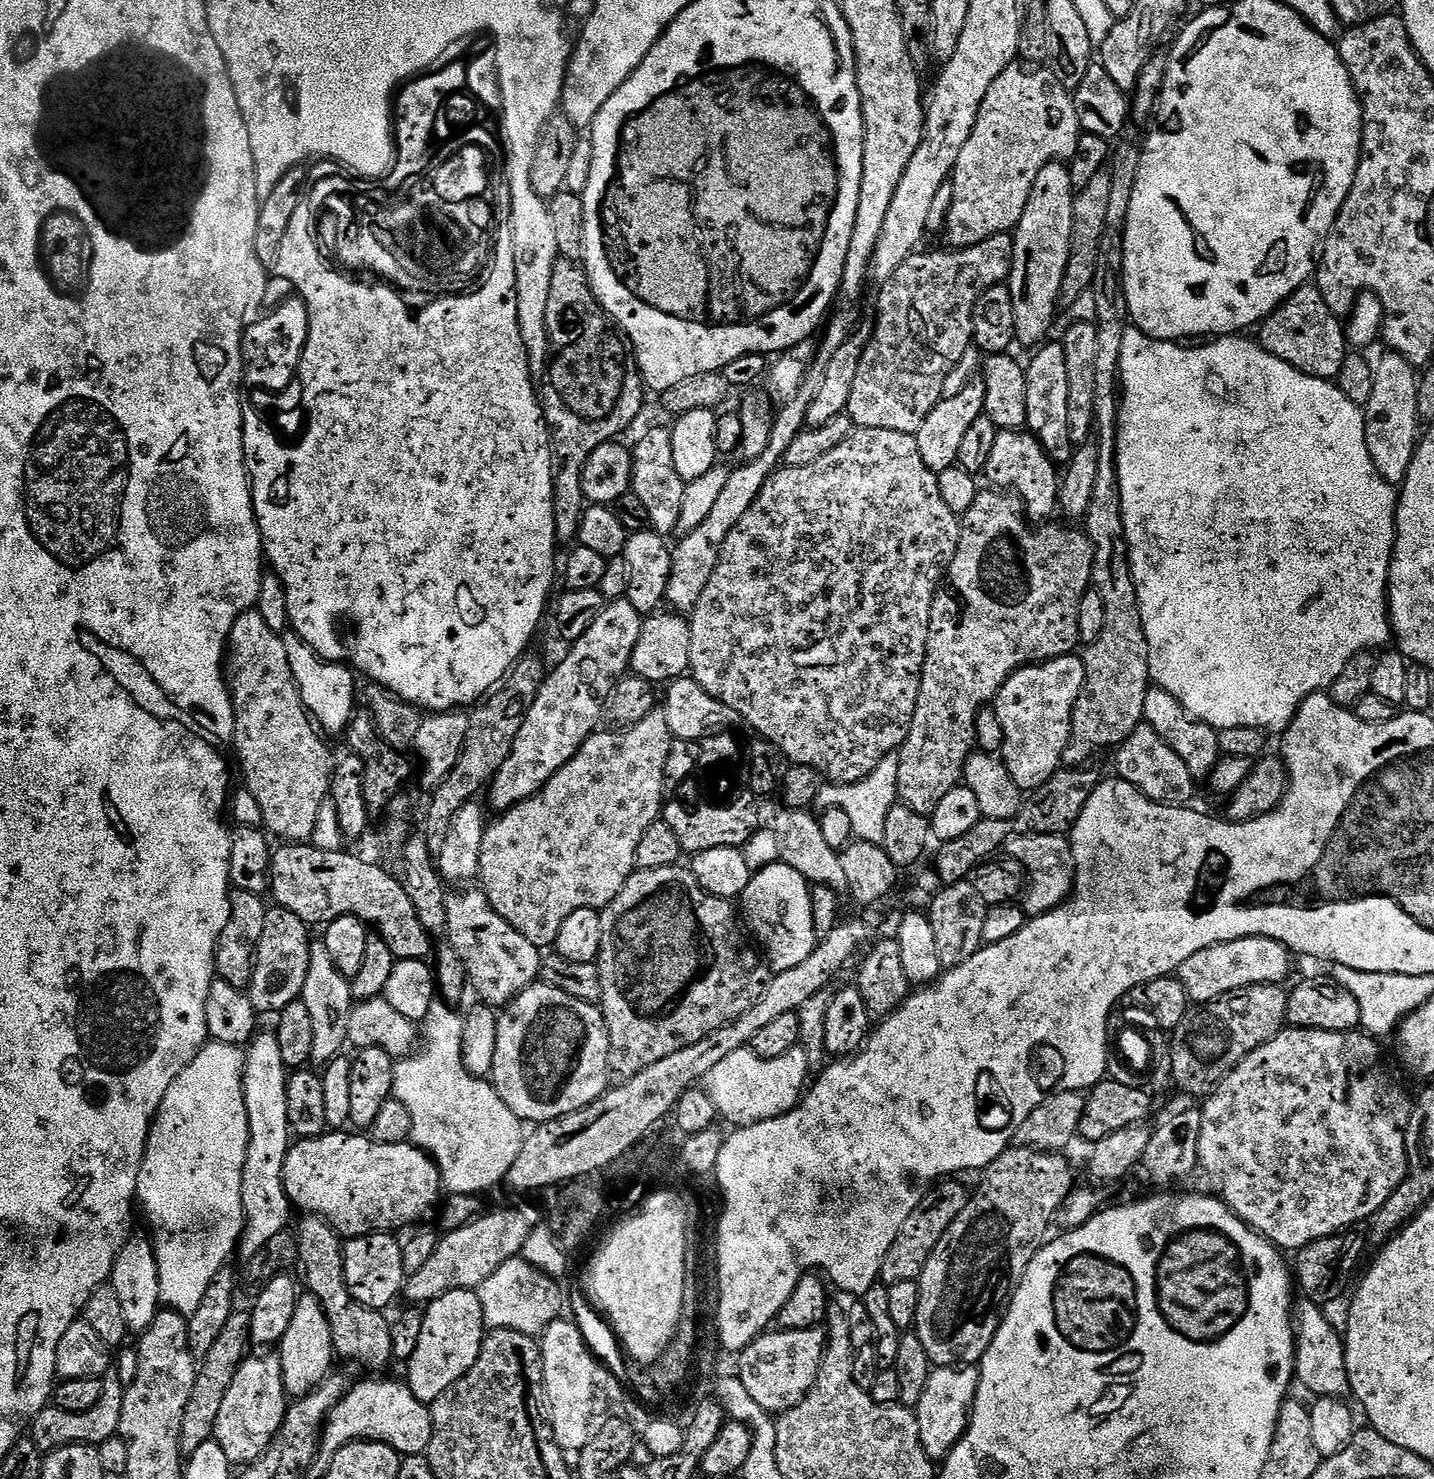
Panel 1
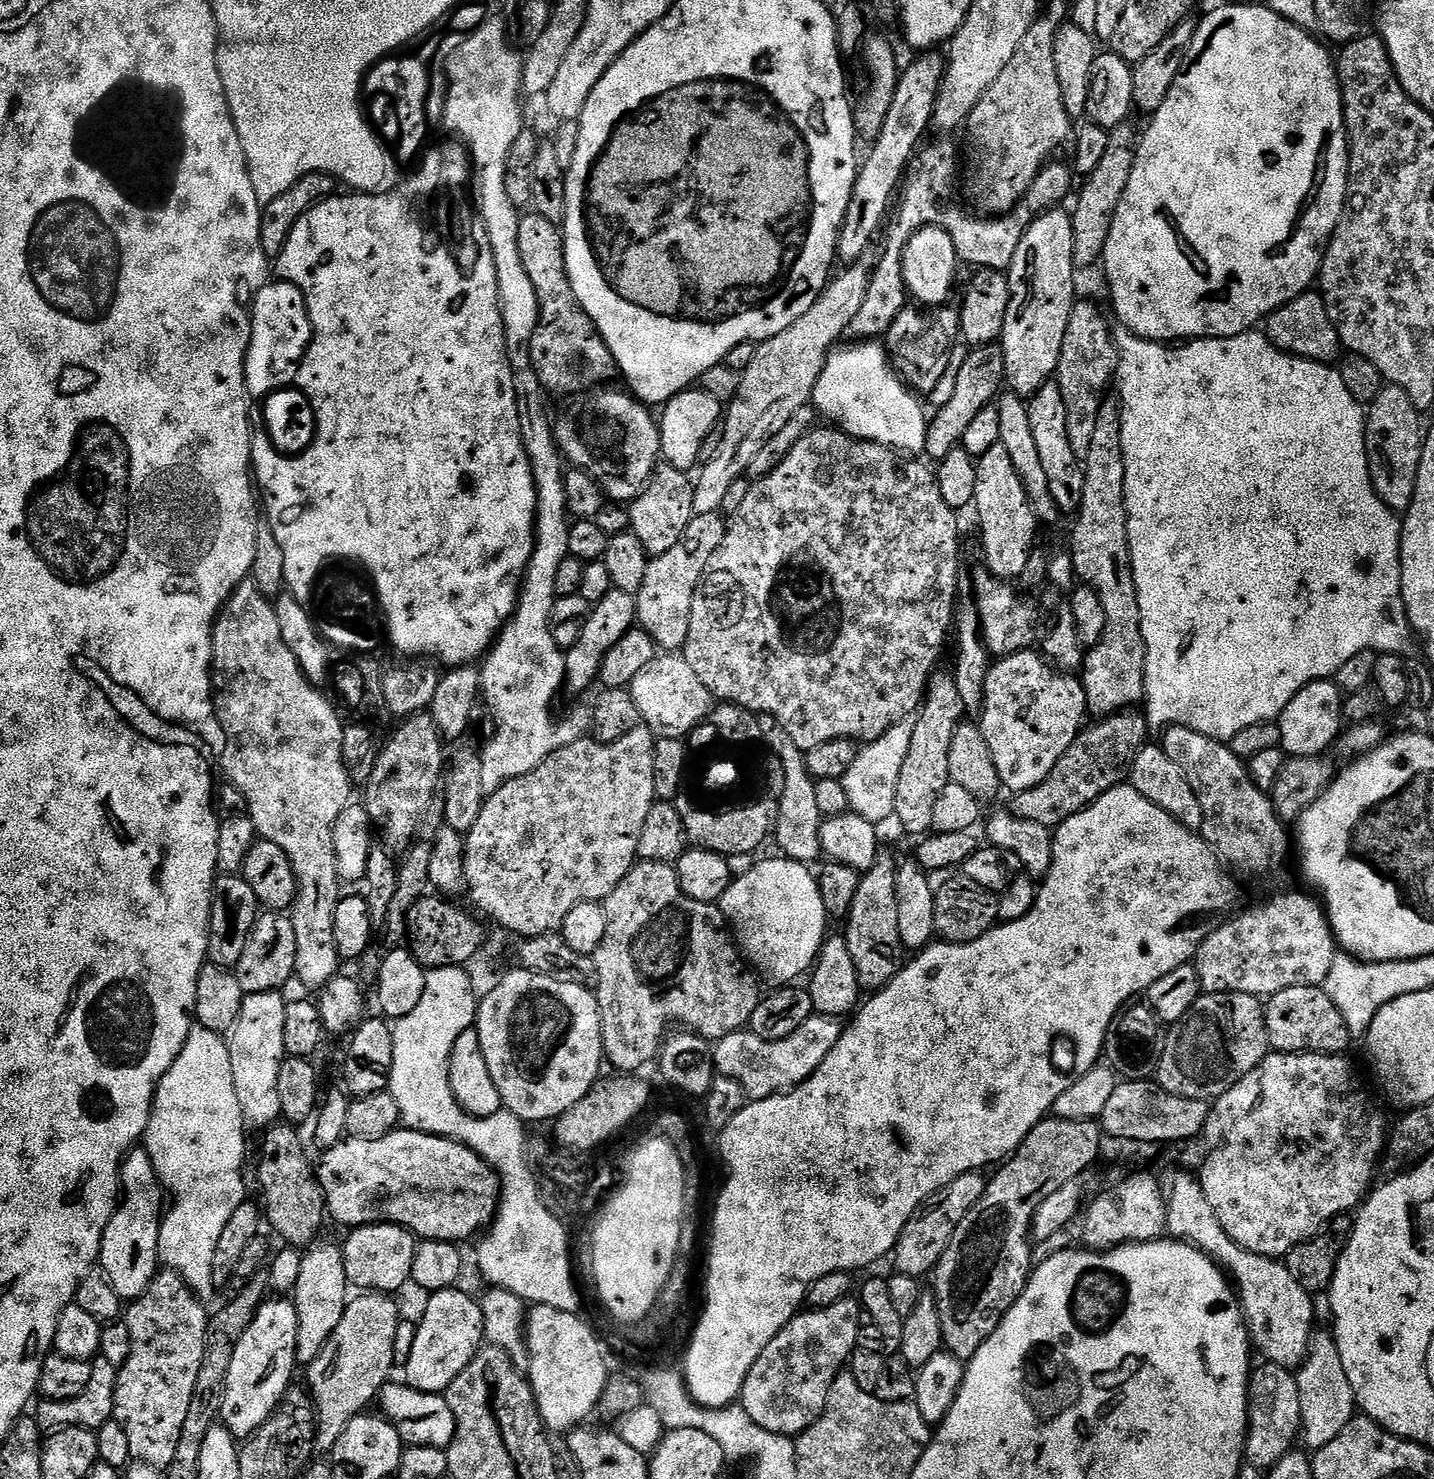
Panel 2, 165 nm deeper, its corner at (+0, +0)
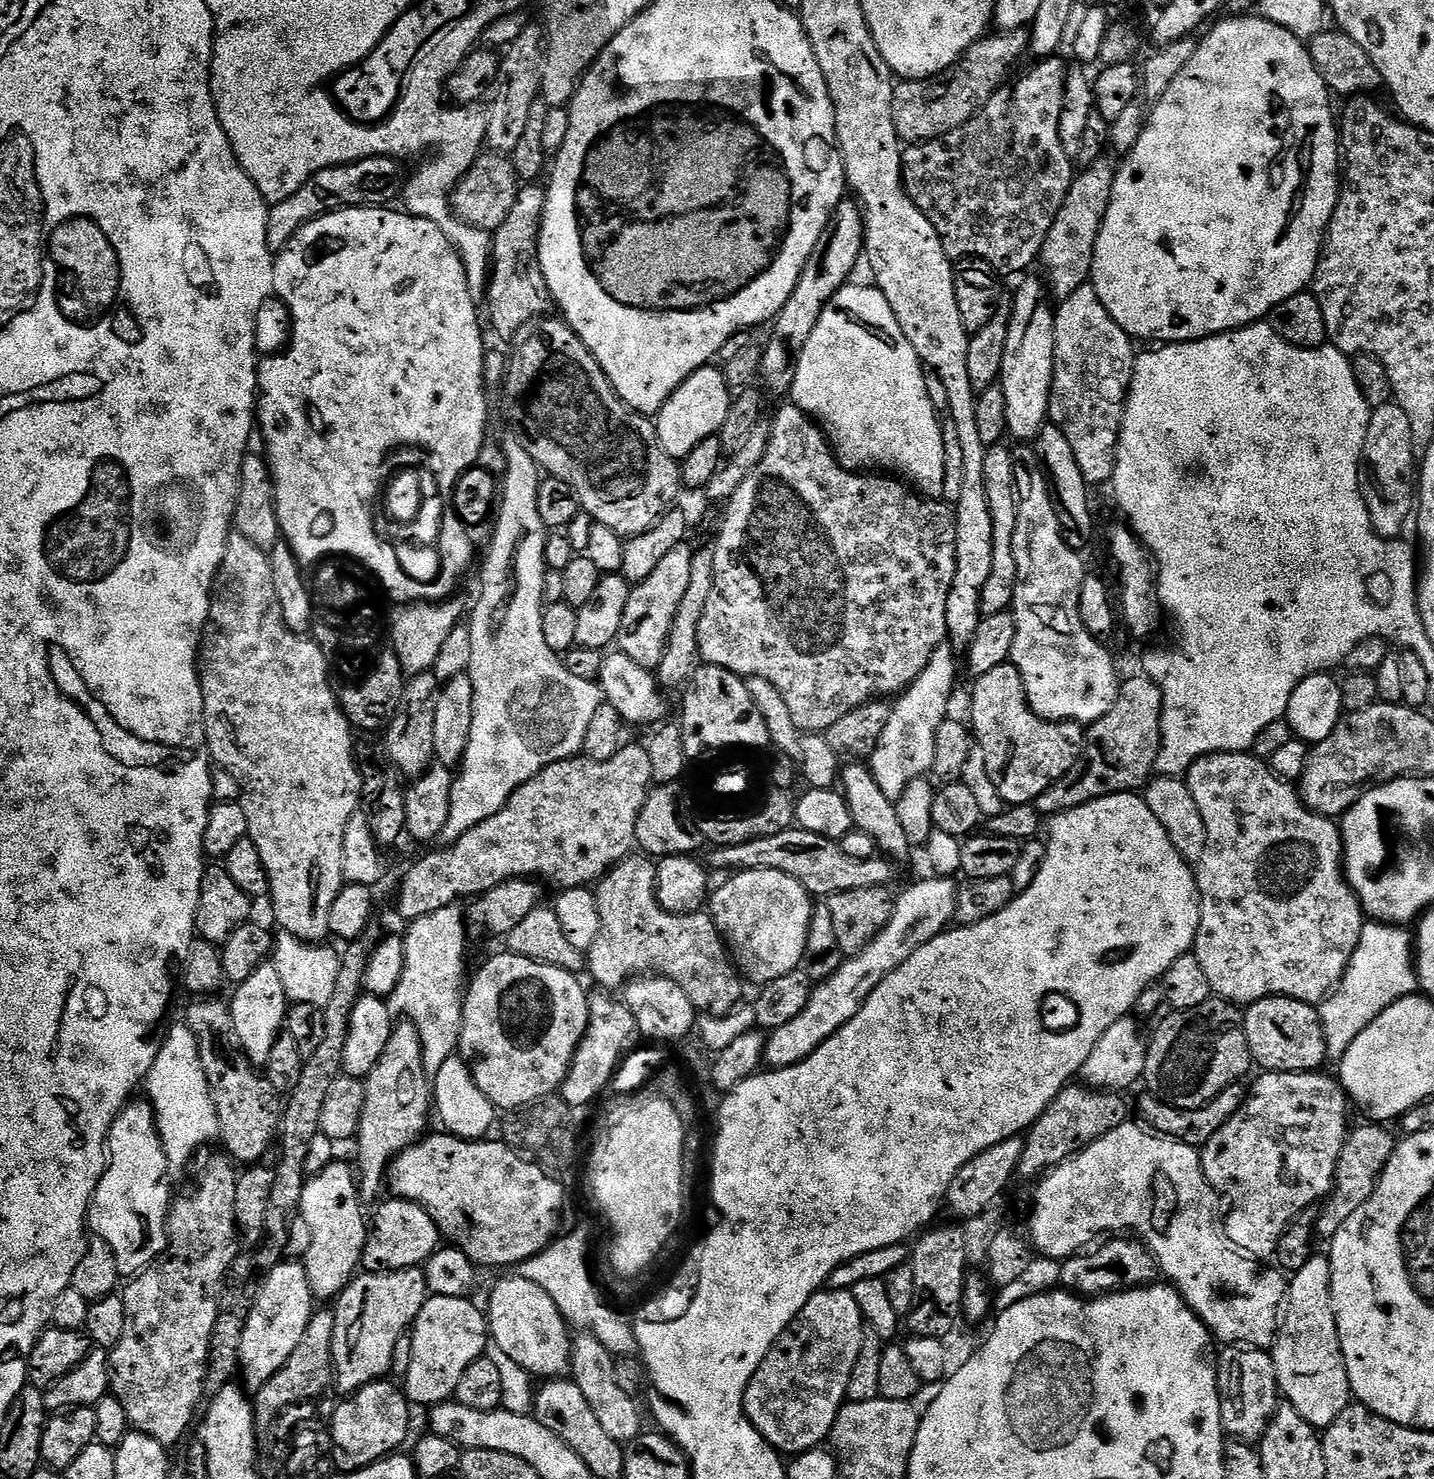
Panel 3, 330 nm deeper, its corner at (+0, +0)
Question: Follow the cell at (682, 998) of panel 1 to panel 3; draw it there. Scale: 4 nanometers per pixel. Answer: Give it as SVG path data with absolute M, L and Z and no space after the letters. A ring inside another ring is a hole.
M632 854L620 861L615 868L611 868L605 876L600 877L594 888L596 901L598 902L598 918L600 925L598 926L598 938L594 938L594 946L586 953L586 968L592 976L597 980L599 987L604 990L620 990L623 989L629 980L639 977L641 974L655 974L665 976L674 982L678 982L678 986L682 986L682 990L690 998L690 1002L701 1013L710 1016L725 1016L727 1012L732 1012L741 1003L740 1000L744 996L745 985L742 983L741 973L738 971L733 957L730 955L729 949L726 947L720 932L716 928L716 922L712 919L707 911L701 910L690 914L689 916L675 916L670 914L663 906L656 901L656 864L653 863L647 855Z

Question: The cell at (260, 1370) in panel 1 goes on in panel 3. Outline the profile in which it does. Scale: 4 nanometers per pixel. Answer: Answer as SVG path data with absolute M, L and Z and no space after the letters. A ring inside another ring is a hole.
M281 1262L275 1264L263 1277L256 1303L247 1309L248 1321L240 1332L238 1347L238 1372L244 1381L243 1387L257 1390L266 1385L274 1374L282 1368L302 1341L314 1313L314 1297L306 1270L300 1262Z

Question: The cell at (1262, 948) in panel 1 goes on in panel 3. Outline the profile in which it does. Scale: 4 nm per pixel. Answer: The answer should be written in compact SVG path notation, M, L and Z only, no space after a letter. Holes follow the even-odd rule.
M1211 752L1208 756L1201 756L1200 759L1192 763L1190 770L1186 773L1186 783L1190 794L1194 794L1194 802L1198 802L1198 810L1202 814L1202 822L1206 822L1206 834L1208 835L1206 850L1194 868L1196 885L1198 886L1198 894L1200 895L1200 925L1198 926L1198 934L1196 935L1194 954L1198 958L1198 962L1202 962L1202 970L1206 973L1206 979L1209 980L1213 993L1215 993L1219 999L1227 1000L1229 1004L1237 1006L1247 1006L1255 1000L1264 1000L1268 996L1289 996L1290 998L1301 1000L1307 1004L1315 1004L1317 1006L1323 1004L1324 999L1327 998L1327 996L1331 996L1332 991L1342 982L1342 978L1346 974L1346 966L1350 962L1354 950L1358 950L1358 942L1362 938L1362 930L1366 923L1366 917L1363 908L1360 906L1360 900L1356 897L1354 889L1348 885L1348 881L1344 875L1344 841L1337 821L1326 816L1319 816L1317 812L1311 812L1310 809L1305 806L1303 800L1300 798L1299 791L1297 791L1293 785L1287 784L1285 780L1279 780L1263 759L1248 752Z

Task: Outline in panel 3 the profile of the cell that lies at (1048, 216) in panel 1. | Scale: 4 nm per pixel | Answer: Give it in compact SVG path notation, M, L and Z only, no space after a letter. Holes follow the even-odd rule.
M1024 280L1016 292L1016 298L1010 302L1012 318L1010 334L1006 334L1006 354L1002 358L1002 370L998 381L1000 389L1006 394L1007 435L1013 436L1016 442L1032 442L1045 424L1049 423L1048 403L1052 397L1052 375L1056 361L1056 313L1054 300L1050 295L1045 281Z

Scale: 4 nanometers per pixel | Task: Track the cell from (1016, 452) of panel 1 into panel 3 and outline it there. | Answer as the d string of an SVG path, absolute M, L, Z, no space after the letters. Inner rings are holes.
M1007 443L993 444L988 448L984 463L986 478L986 494L990 502L990 514L994 522L994 566L990 566L990 578L986 578L986 586L980 591L981 617L1002 614L1009 611L1014 598L1016 585L1016 563L1014 562L1014 530L1018 510L1016 509L1016 479L1014 478L1014 458L1012 448Z

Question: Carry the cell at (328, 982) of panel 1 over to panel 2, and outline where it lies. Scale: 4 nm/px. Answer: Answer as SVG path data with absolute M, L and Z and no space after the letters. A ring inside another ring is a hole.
M255 582L239 584L235 592L228 597L223 608L220 609L216 623L212 629L212 667L214 673L214 703L216 705L216 717L224 728L226 743L222 749L222 761L224 760L224 772L240 787L244 800L248 803L247 815L252 817L256 824L257 833L263 839L282 846L282 850L290 857L290 867L294 873L294 879L298 885L298 891L294 897L294 903L290 908L292 925L294 926L294 938L298 938L298 958L296 959L296 976L308 988L323 989L332 980L337 979L336 972L342 967L342 961L338 954L338 946L334 942L334 910L336 904L342 899L342 881L336 873L336 849L332 847L332 834L337 827L340 815L352 796L352 784L348 781L350 769L344 765L344 751L342 750L342 738L344 737L345 725L340 724L340 716L332 709L332 704L319 692L319 687L313 686L299 662L290 654L286 642L282 642L282 630L278 622L278 614L273 601L260 592L260 587Z

